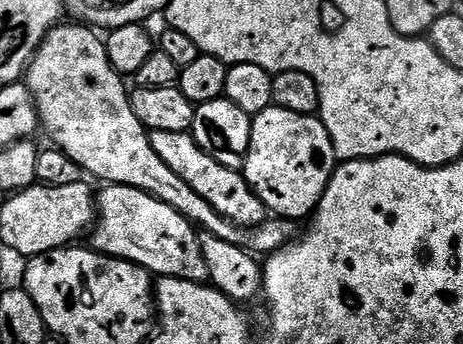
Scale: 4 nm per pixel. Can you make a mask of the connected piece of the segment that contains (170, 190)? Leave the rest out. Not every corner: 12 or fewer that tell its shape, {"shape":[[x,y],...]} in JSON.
{"shape":[[54,26],[29,61],[40,125],[86,175],[139,188],[254,256],[298,237],[236,226],[151,148],[102,35]]}

